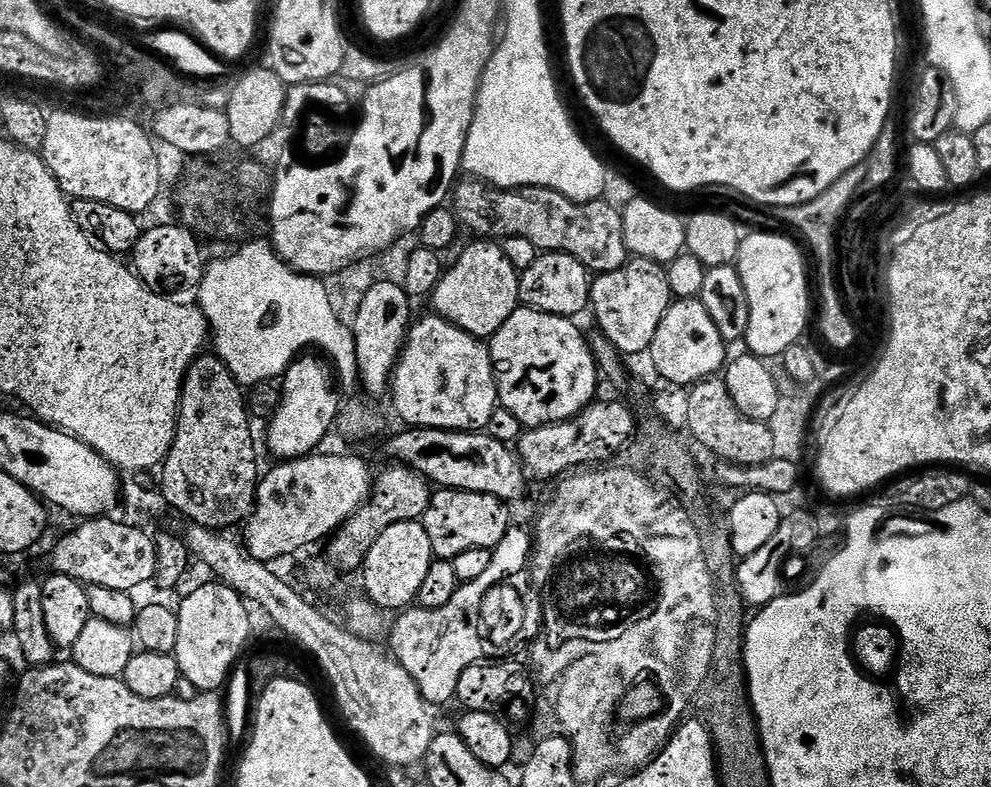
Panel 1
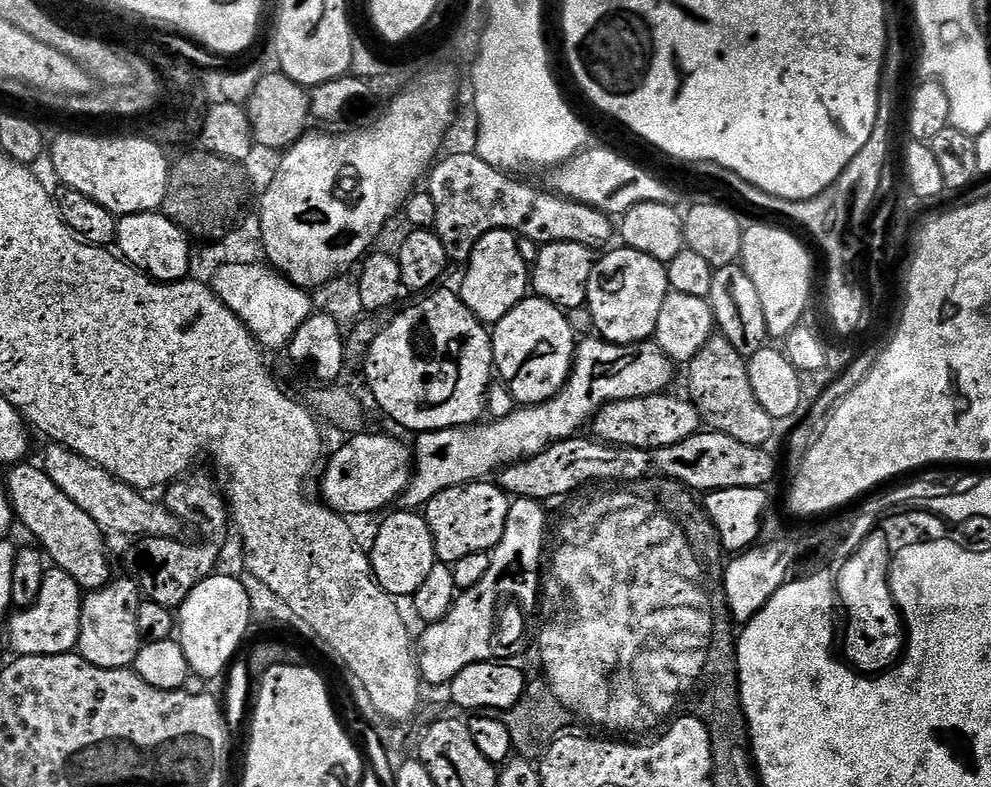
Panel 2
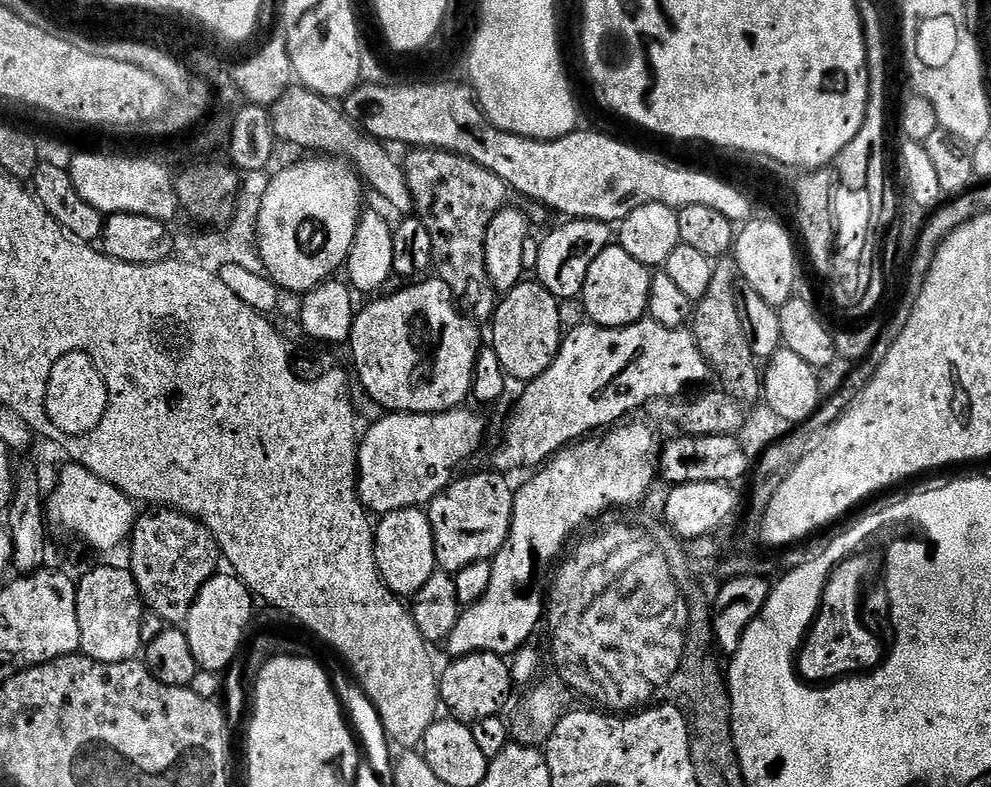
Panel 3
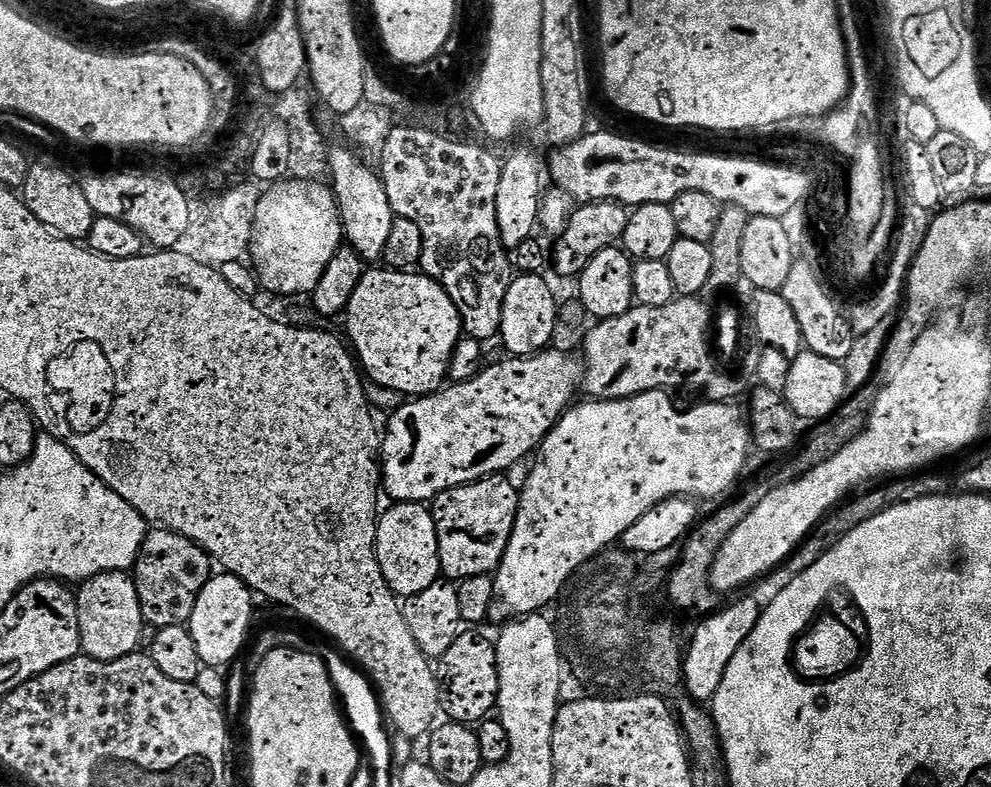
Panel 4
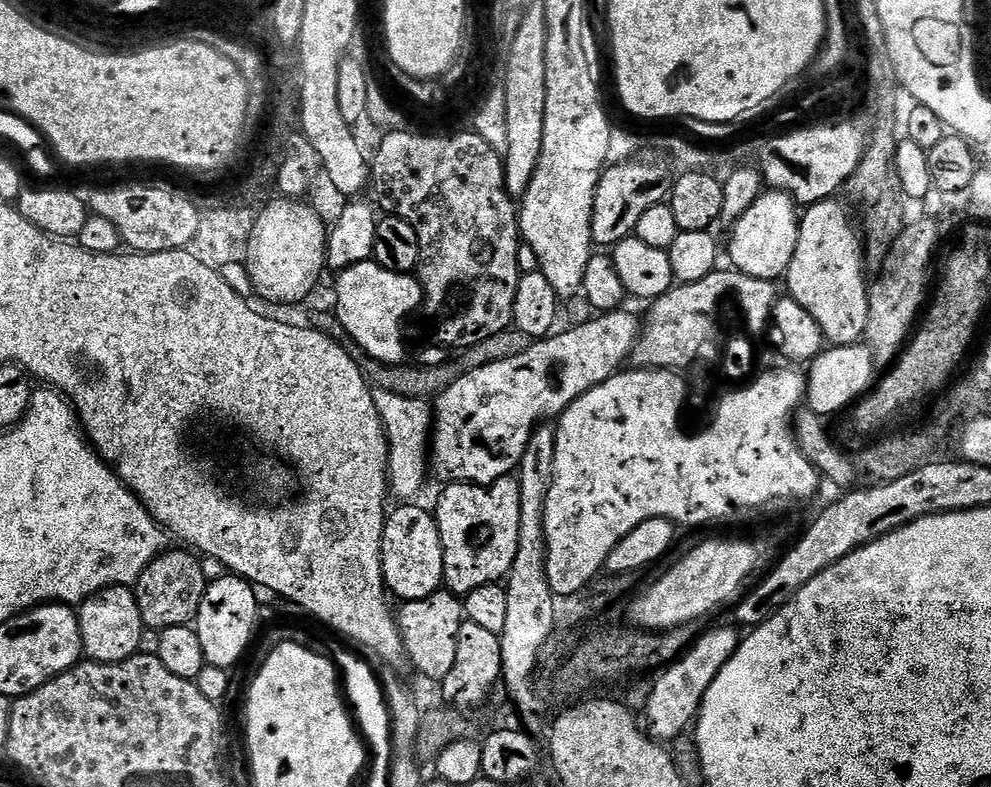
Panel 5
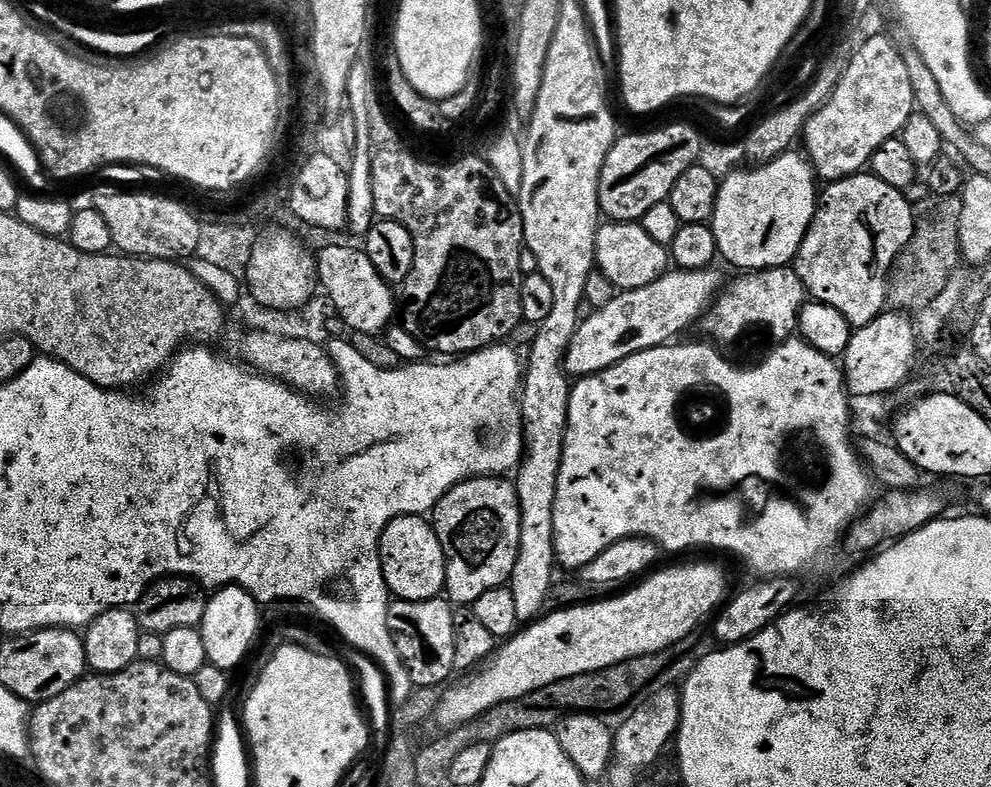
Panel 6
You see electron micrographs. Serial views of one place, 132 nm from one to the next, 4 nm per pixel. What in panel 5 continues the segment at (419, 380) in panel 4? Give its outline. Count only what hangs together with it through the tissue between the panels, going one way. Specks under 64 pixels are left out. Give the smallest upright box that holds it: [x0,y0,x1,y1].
[334,259,424,364]

